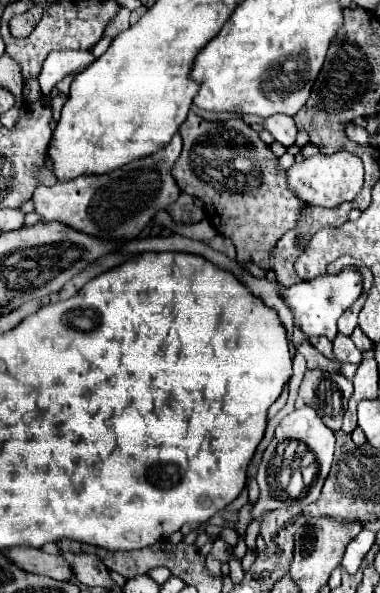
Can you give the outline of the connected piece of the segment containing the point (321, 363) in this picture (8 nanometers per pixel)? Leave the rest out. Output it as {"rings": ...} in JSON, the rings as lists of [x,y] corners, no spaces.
{"rings":[[[304,341],[298,347],[298,353],[302,353],[308,361],[308,369],[322,369],[322,371],[330,371],[330,373],[340,373],[340,363],[332,361],[328,357],[322,357],[322,353],[318,353],[318,349],[314,349],[308,341]]]}

